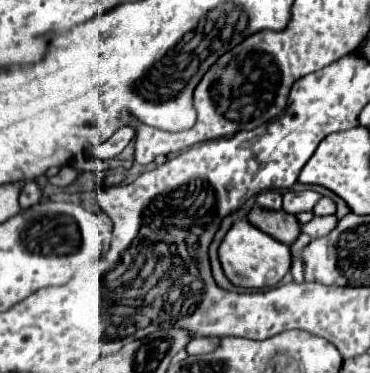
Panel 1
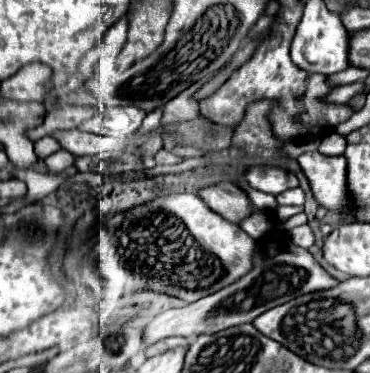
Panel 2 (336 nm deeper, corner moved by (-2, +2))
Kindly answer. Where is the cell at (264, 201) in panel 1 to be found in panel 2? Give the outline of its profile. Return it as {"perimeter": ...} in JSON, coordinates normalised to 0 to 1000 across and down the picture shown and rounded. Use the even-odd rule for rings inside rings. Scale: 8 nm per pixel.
{"perimeter":[[[686,445],[665,466],[665,488],[676,504],[719,515],[719,520],[757,520],[762,509],[805,499],[805,483],[795,466],[746,450],[746,445]]]}

